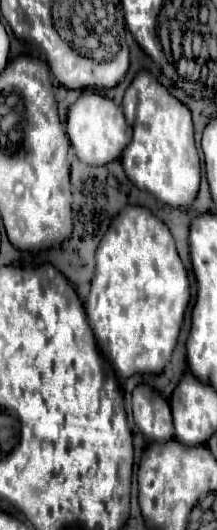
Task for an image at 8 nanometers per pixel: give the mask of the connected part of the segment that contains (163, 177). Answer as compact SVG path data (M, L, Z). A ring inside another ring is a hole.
M141 71L125 91L123 113L133 127L133 141L121 157L129 181L171 207L189 207L199 191L199 155L193 141L191 111L149 71Z

